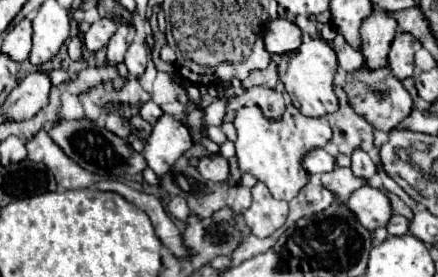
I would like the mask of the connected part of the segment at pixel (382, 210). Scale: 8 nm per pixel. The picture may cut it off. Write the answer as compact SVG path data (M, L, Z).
M361 186L359 190L355 190L347 200L347 206L367 230L387 226L393 216L391 200L387 198L387 194L371 186Z

